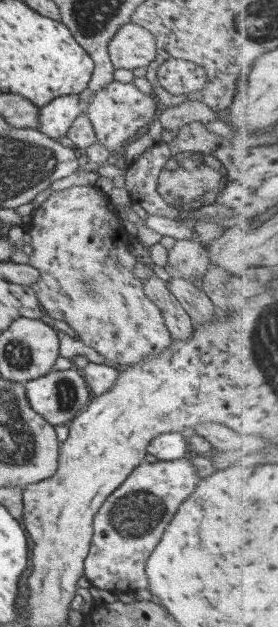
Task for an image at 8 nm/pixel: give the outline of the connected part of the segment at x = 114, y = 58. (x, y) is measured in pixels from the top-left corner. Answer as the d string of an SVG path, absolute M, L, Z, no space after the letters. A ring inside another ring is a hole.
M131 21L121 25L108 40L107 54L114 69L148 66L157 52L156 39L147 29Z

